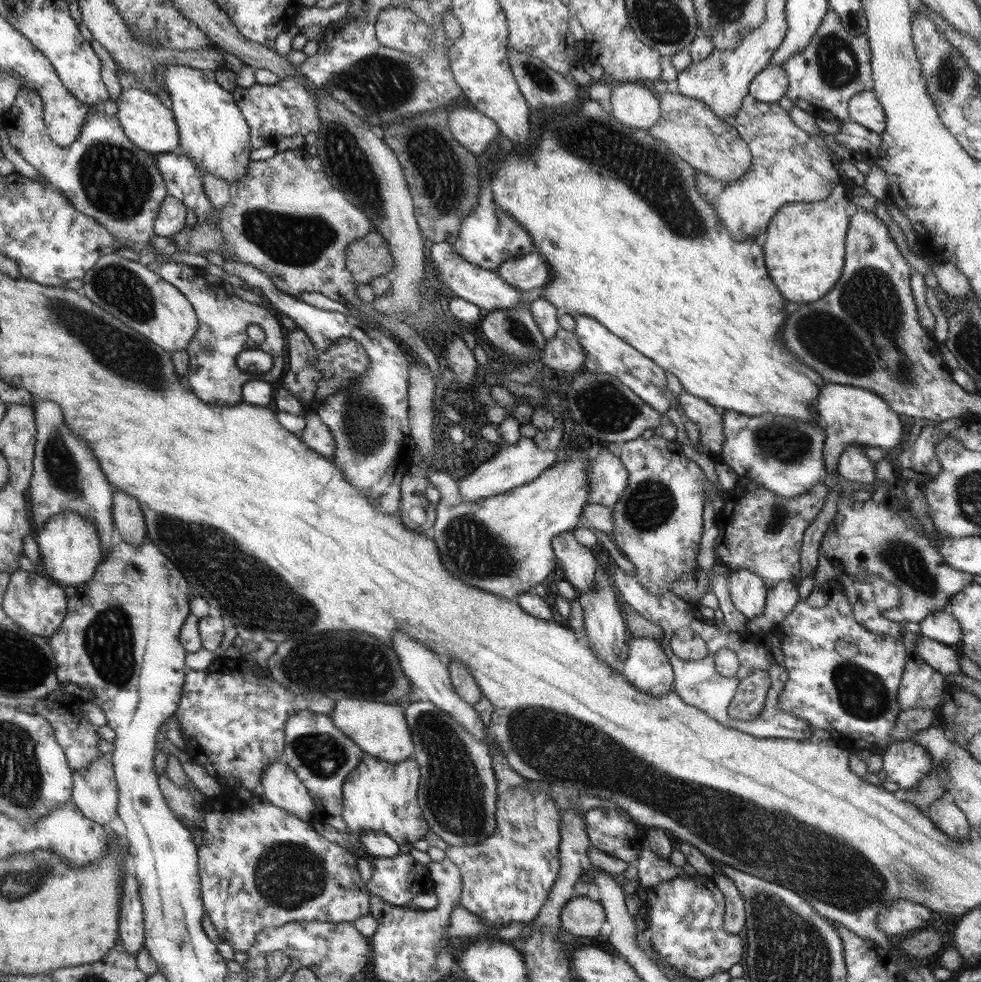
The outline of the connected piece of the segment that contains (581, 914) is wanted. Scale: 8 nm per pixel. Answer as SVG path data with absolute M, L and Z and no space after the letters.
M573 896L560 913L561 927L574 936L598 936L605 922L605 910L599 901Z

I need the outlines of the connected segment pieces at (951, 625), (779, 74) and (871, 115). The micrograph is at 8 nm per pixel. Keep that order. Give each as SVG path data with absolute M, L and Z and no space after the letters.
M943 610L926 616L920 625L922 636L945 645L958 644L963 637L961 624L956 617Z
M769 64L750 83L749 93L758 102L778 103L786 94L788 77L780 64Z
M874 91L856 93L849 100L850 120L880 134L885 129L885 112Z

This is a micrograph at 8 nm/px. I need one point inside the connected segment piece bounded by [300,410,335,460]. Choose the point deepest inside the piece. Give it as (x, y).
(316, 435)

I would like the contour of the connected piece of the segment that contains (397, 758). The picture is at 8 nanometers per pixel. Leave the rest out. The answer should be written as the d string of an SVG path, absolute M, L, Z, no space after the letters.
M366 700L335 701L335 708L329 714L342 732L350 737L367 755L388 763L402 763L414 756L414 735L407 723L406 714L399 704L378 703Z

